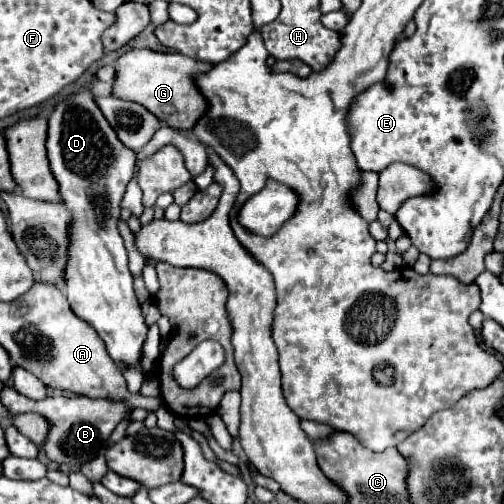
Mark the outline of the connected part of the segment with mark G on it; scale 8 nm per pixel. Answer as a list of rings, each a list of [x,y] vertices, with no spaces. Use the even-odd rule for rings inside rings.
[[[130,48],[116,60],[116,78],[112,94],[150,110],[158,120],[176,130],[190,130],[206,110],[206,100],[194,84],[194,76],[210,70],[206,62],[194,62],[178,52],[154,52],[148,48]]]

